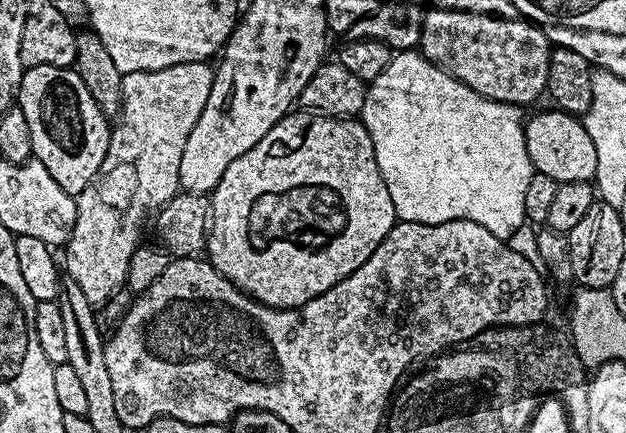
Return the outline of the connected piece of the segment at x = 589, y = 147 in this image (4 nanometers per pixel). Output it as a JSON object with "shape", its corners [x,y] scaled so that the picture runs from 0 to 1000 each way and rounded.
{"shape":[[[882,254],[839,277],[842,356],[856,395],[887,411],[891,425],[946,418],[954,404],[954,349],[944,309],[938,309],[933,284],[906,259]]]}

